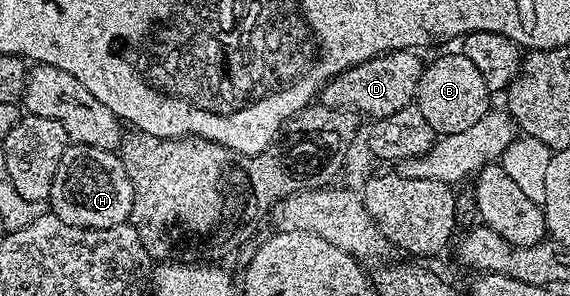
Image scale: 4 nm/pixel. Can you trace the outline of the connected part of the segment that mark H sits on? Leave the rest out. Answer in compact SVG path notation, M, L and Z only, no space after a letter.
M84 149L65 170L61 184L51 190L49 206L65 224L86 226L88 230L113 228L130 219L133 208L134 184L128 175L122 157L109 150Z

